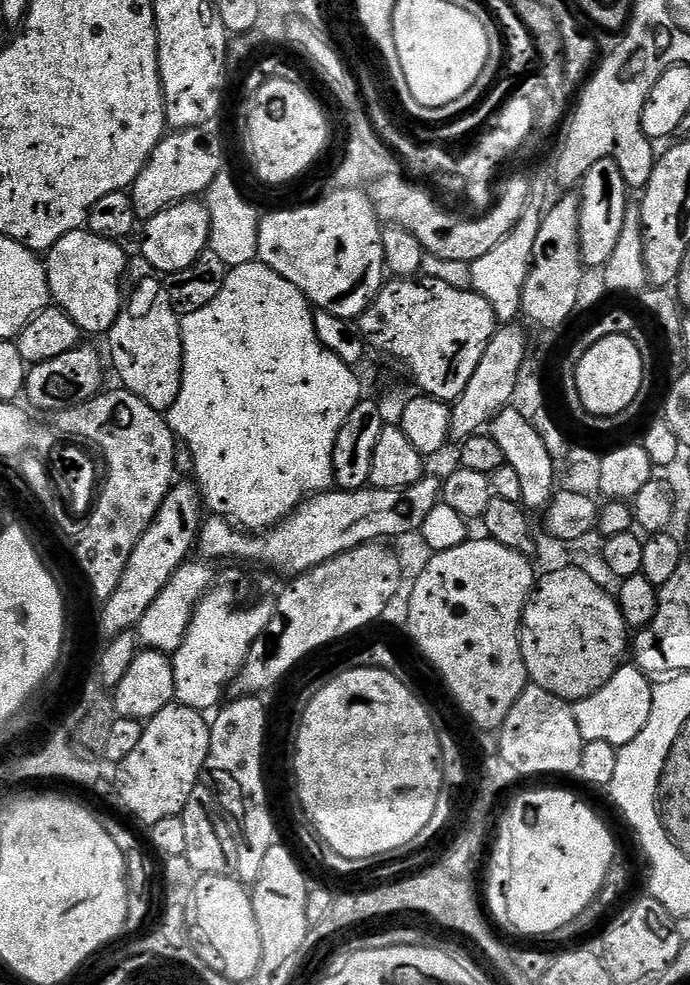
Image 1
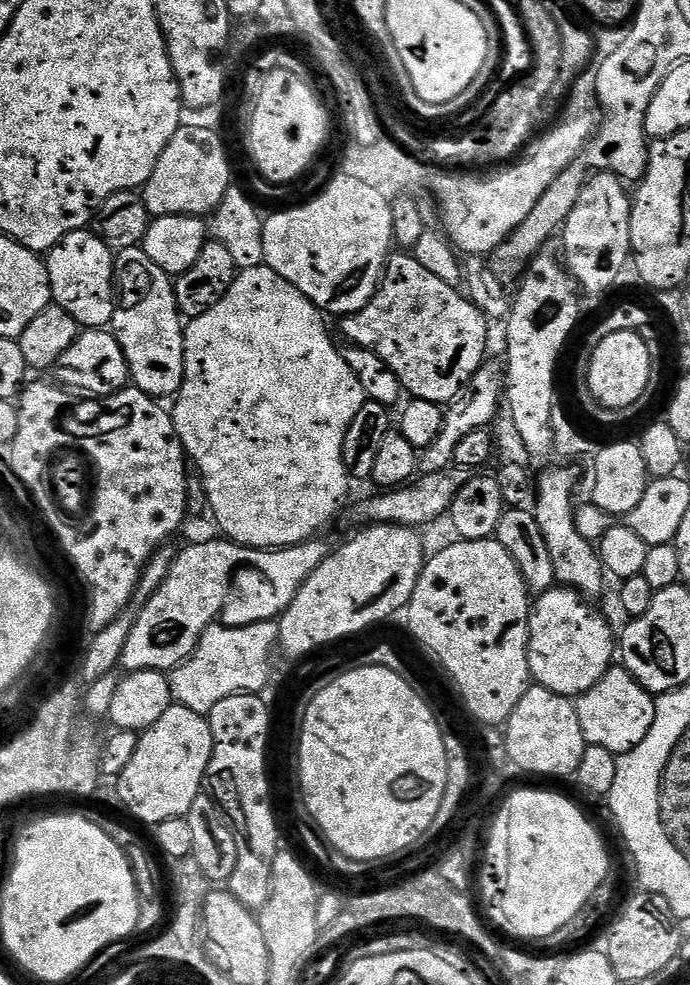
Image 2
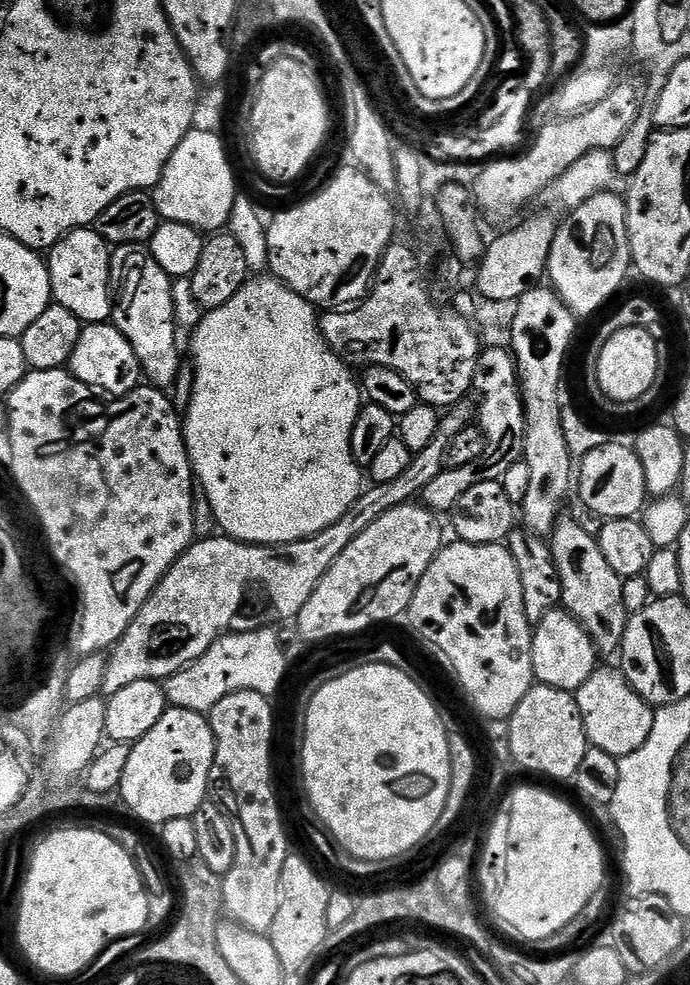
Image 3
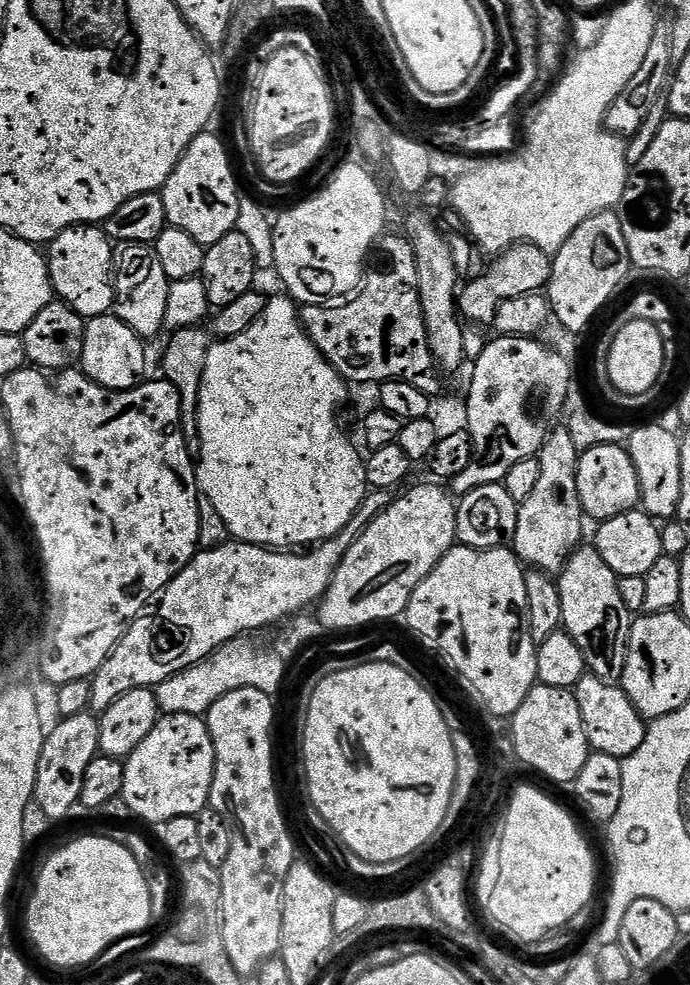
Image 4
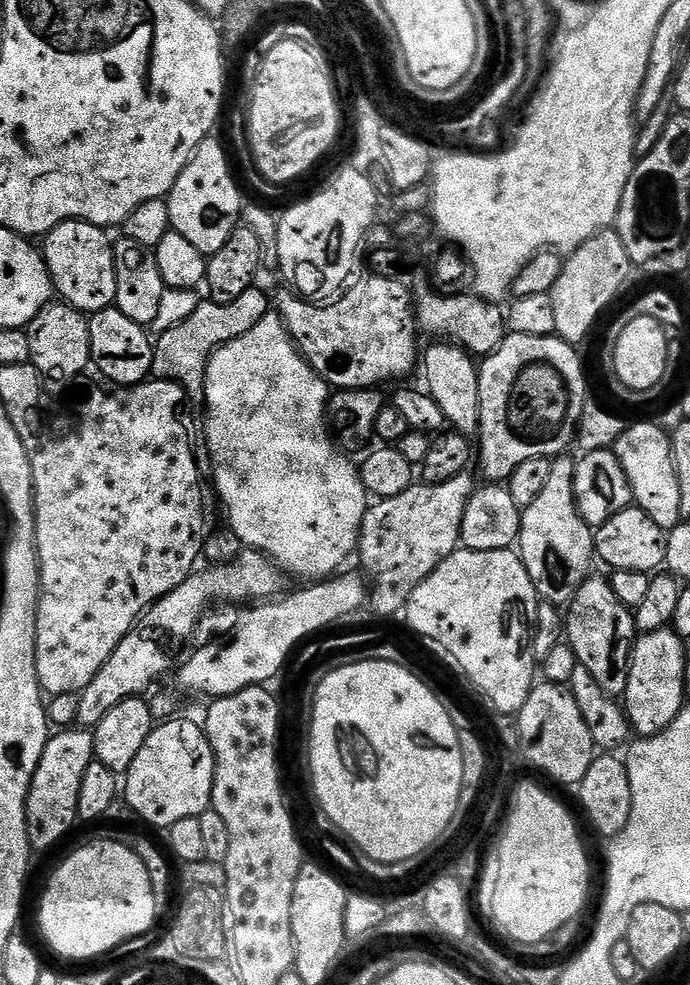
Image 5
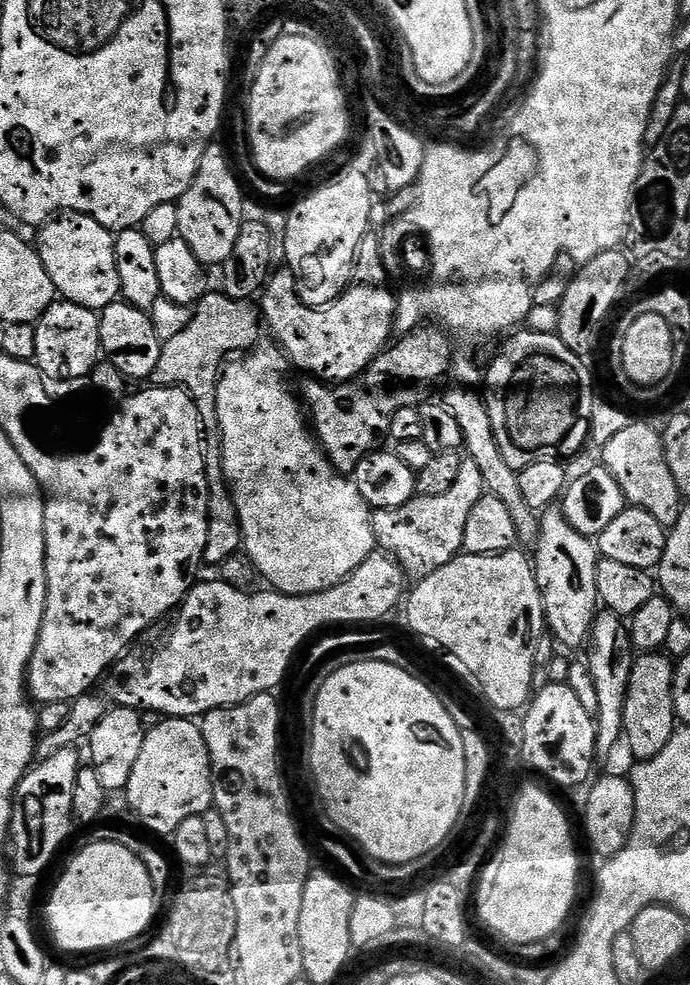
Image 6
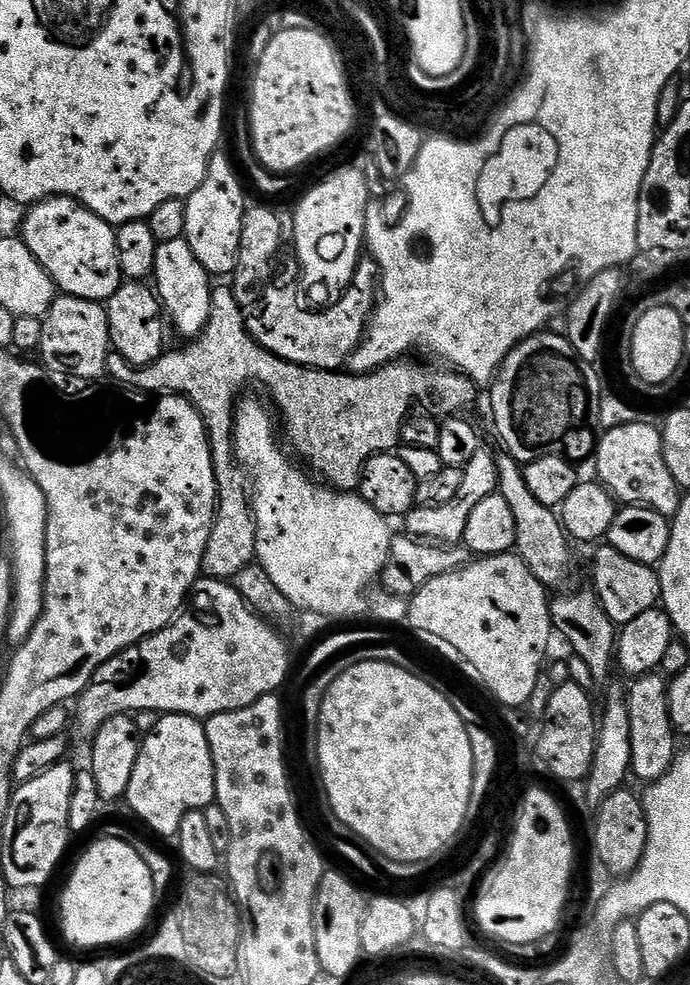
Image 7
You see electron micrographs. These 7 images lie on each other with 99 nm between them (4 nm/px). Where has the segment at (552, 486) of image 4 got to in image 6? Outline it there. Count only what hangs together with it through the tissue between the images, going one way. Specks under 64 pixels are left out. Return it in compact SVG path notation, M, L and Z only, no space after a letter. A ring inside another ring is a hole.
M553 506L540 516L540 538L534 545L534 551L536 551L536 556L534 555L536 581L544 603L544 622L547 631L557 645L565 644L568 648L583 649L592 634L592 623L601 607L596 581L596 567L601 559L597 545L589 537L578 534L578 530L574 530L574 526L566 522L563 511Z

